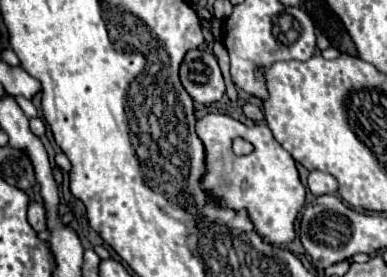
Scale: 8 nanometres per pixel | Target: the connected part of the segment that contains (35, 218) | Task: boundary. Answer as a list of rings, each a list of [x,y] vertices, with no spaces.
[[[31,203],[29,205],[29,213],[27,213],[29,225],[39,233],[45,231],[45,209],[41,207],[41,203]]]

